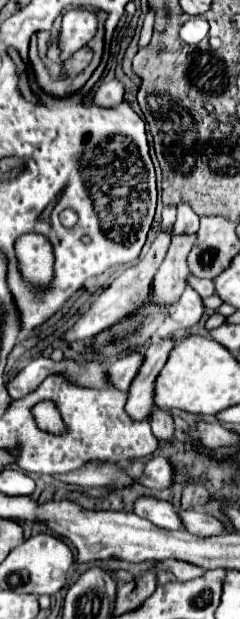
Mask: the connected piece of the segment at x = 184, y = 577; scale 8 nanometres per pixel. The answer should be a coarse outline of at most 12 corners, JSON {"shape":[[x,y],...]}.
{"shape":[[181,560],[159,562],[157,570],[169,570],[179,582],[193,580],[205,570]]}

